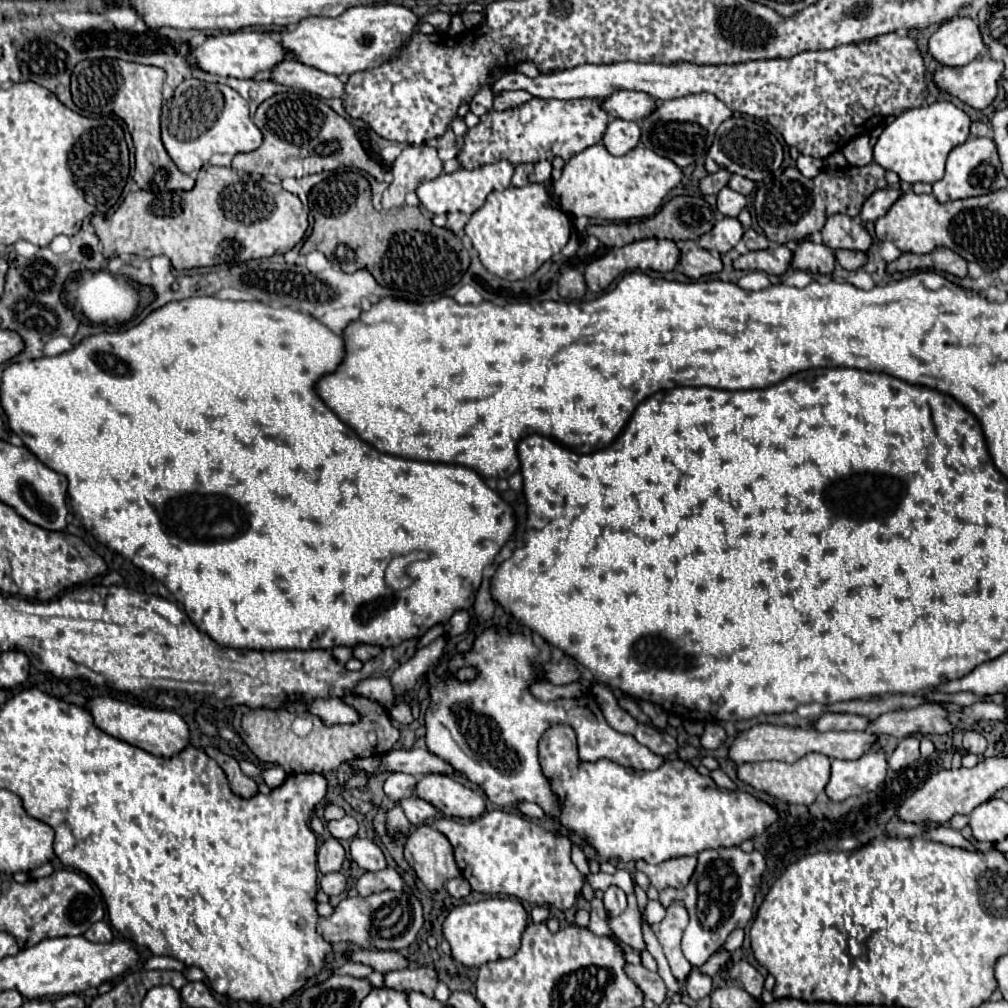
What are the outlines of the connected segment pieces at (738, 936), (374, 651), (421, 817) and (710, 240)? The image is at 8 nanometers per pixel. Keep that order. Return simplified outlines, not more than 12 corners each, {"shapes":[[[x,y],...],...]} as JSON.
{"shapes":[[[734,930],[724,948],[734,952],[744,942],[744,930]],[[360,644],[354,648],[354,658],[368,662],[378,656],[382,648]],[[410,796],[400,800],[412,824],[424,824],[438,812],[430,802]],[[722,218],[698,240],[706,250],[724,254],[740,242],[738,218]]]}

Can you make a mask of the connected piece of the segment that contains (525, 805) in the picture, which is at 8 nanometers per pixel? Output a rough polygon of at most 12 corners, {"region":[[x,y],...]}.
{"region":[[532,802],[518,804],[528,818],[544,818],[544,810]]}

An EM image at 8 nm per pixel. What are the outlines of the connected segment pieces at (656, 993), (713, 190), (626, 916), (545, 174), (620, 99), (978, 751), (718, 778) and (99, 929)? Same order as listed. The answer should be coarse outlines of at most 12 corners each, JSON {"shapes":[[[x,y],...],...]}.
{"shapes":[[[626,964],[626,974],[660,1006],[668,988],[658,972]],[[720,168],[700,180],[702,194],[718,194],[730,180]],[[638,906],[608,916],[612,934],[638,952],[644,950]],[[540,160],[534,165],[533,180],[544,183],[551,178],[552,164]],[[618,90],[602,100],[610,118],[640,122],[656,106],[644,92]],[[982,732],[964,734],[964,748],[970,754],[982,756],[988,742]],[[713,770],[710,777],[718,788],[737,791],[734,782],[721,770]],[[96,922],[86,934],[90,942],[112,942],[106,922]]]}

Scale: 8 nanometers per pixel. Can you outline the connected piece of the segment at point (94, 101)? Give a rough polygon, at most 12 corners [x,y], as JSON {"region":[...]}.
{"region":[[84,60],[74,104],[122,118],[148,192],[192,190],[160,140],[166,72]]}

